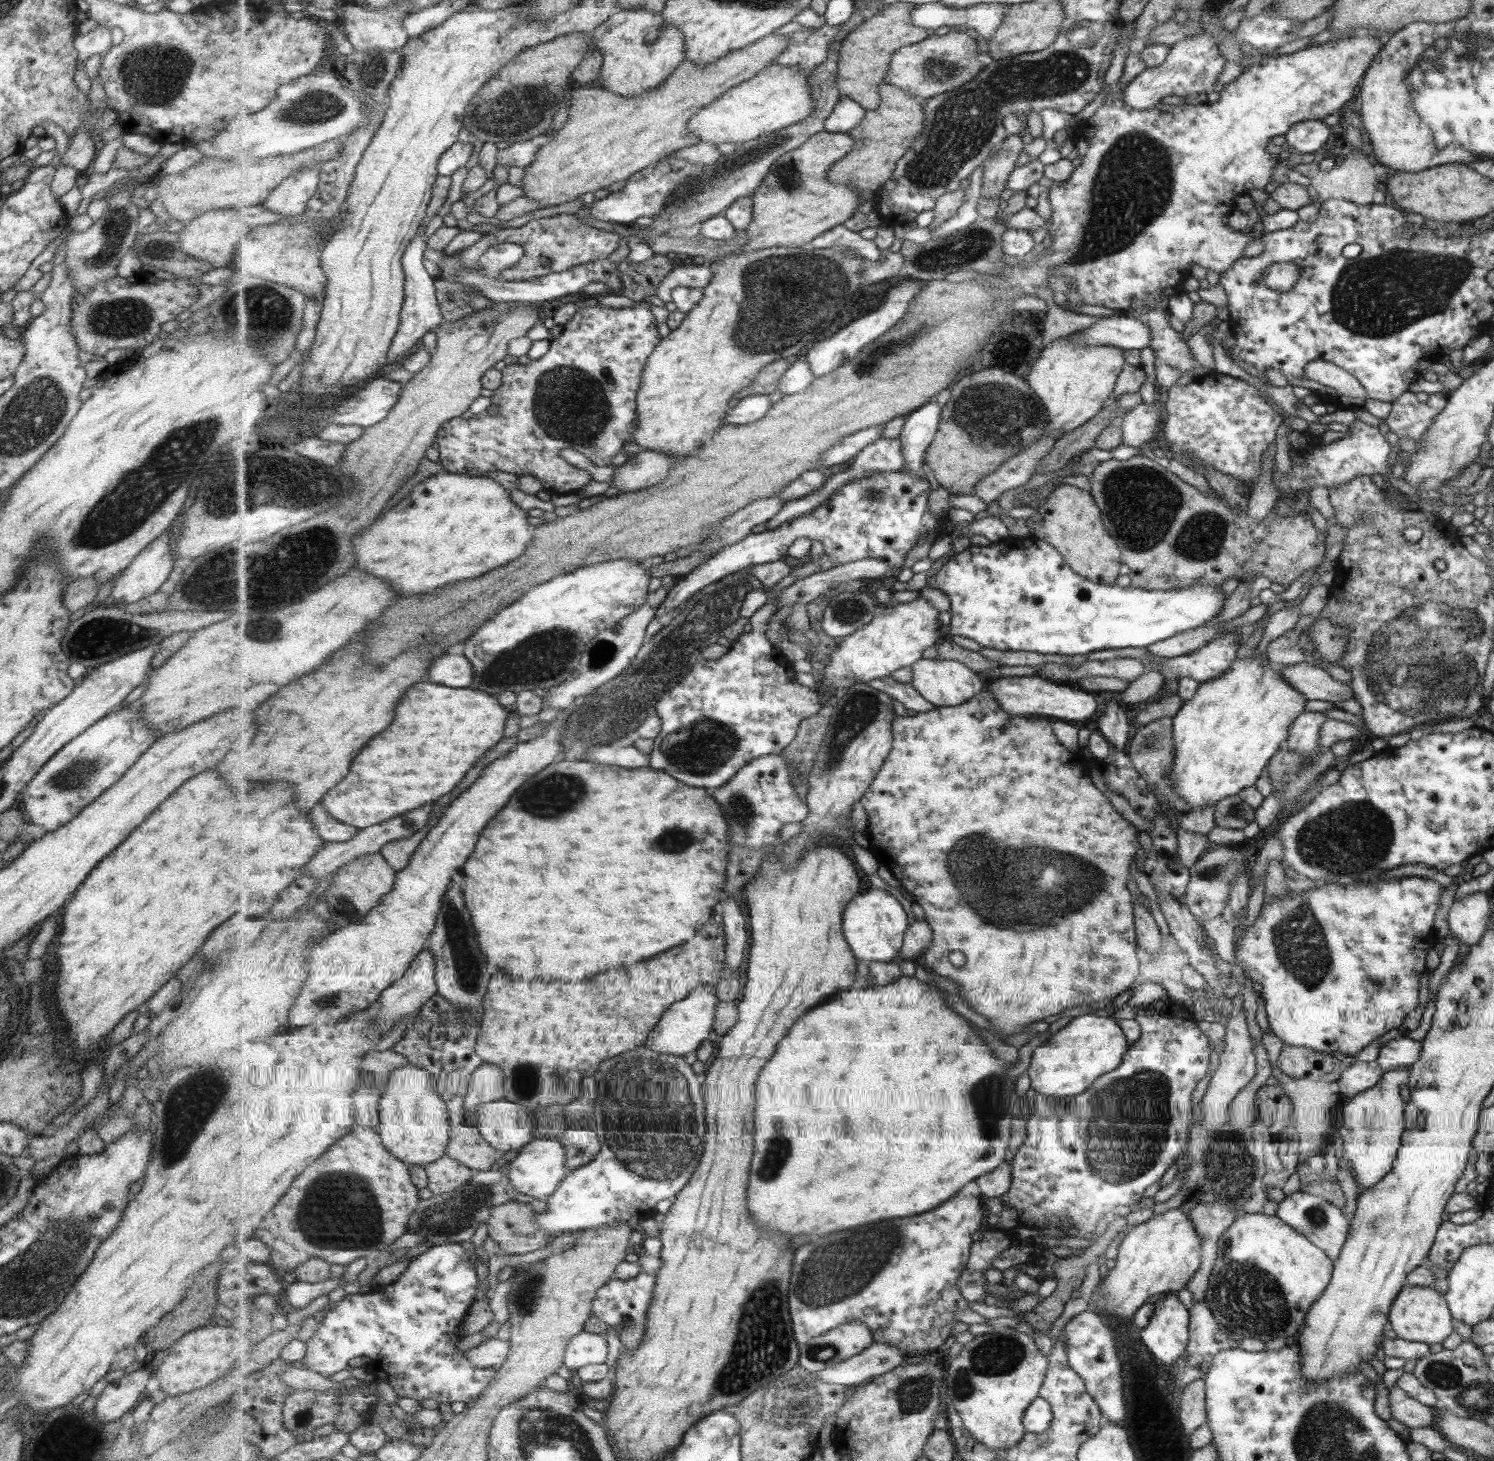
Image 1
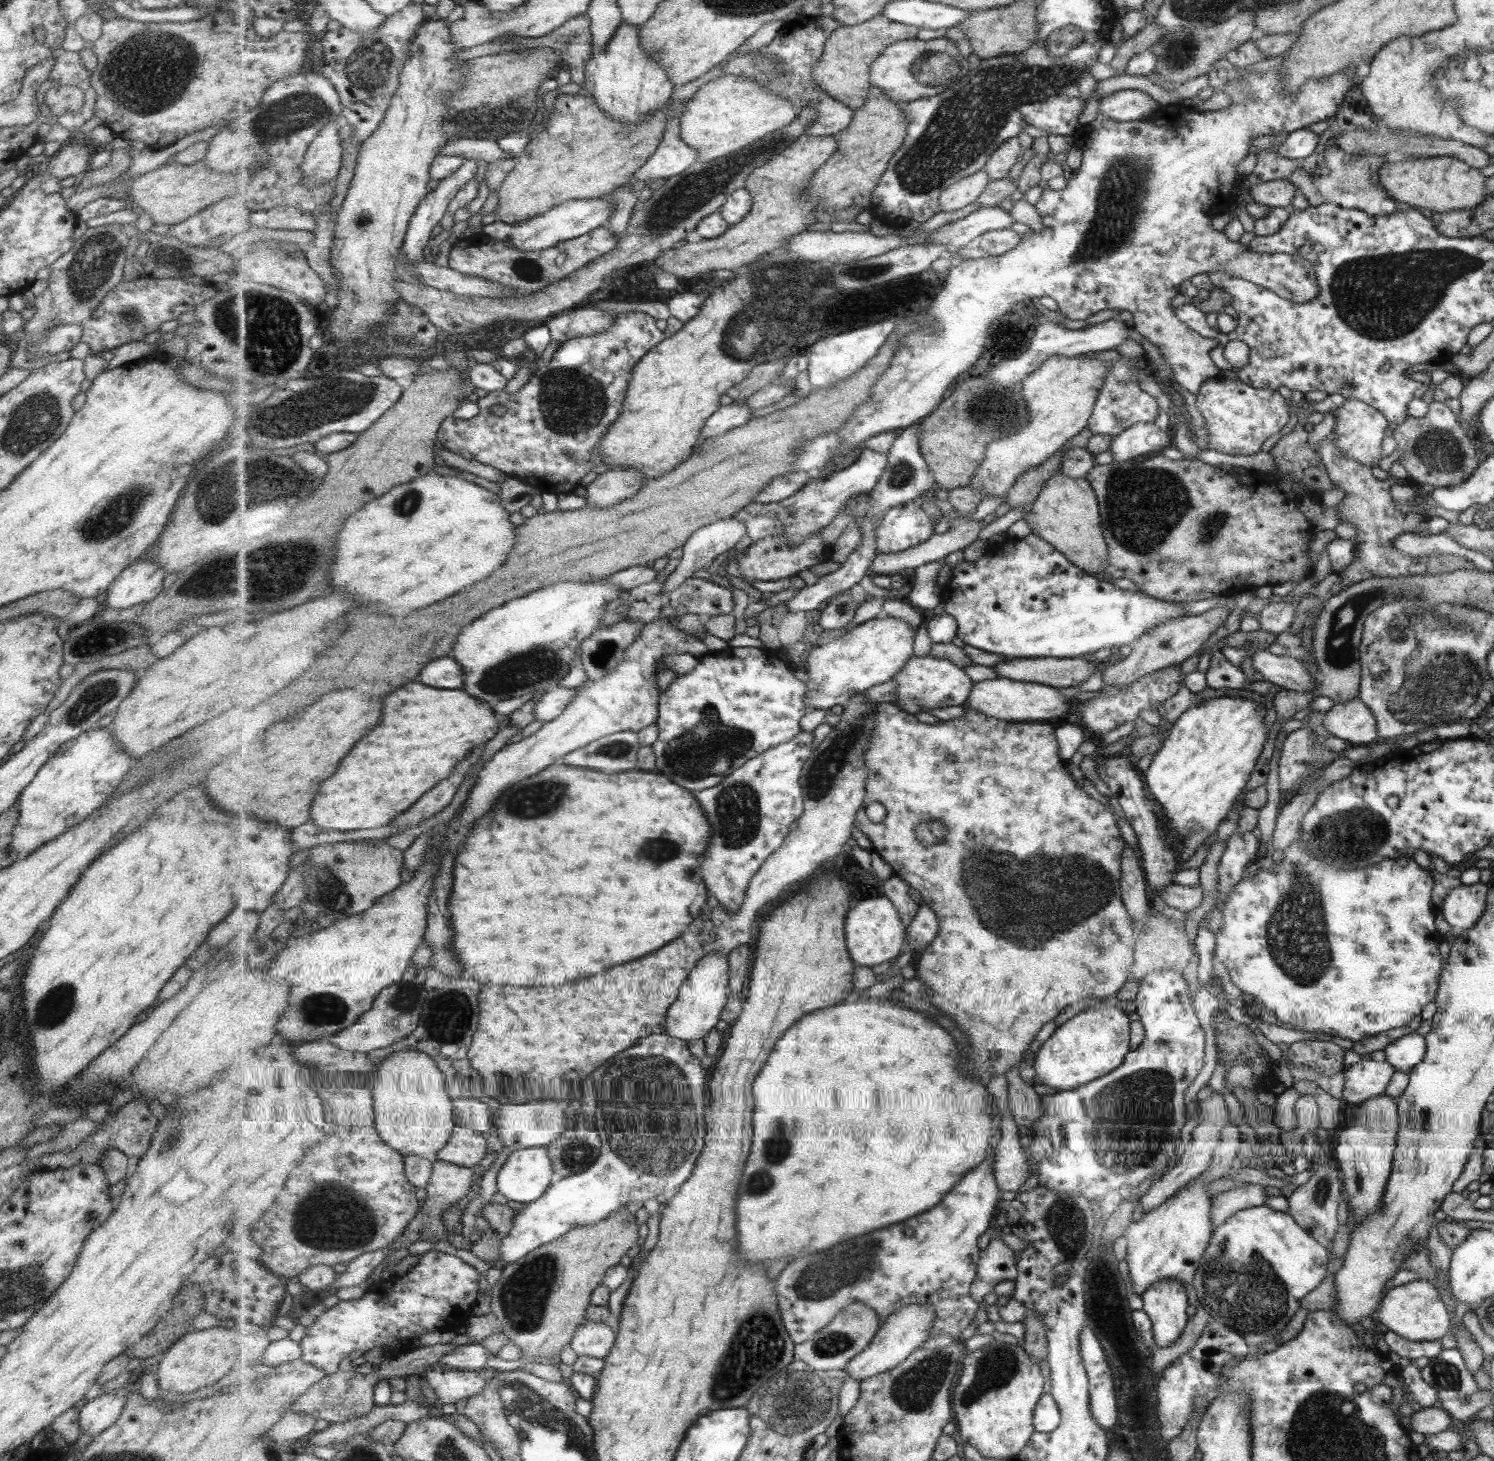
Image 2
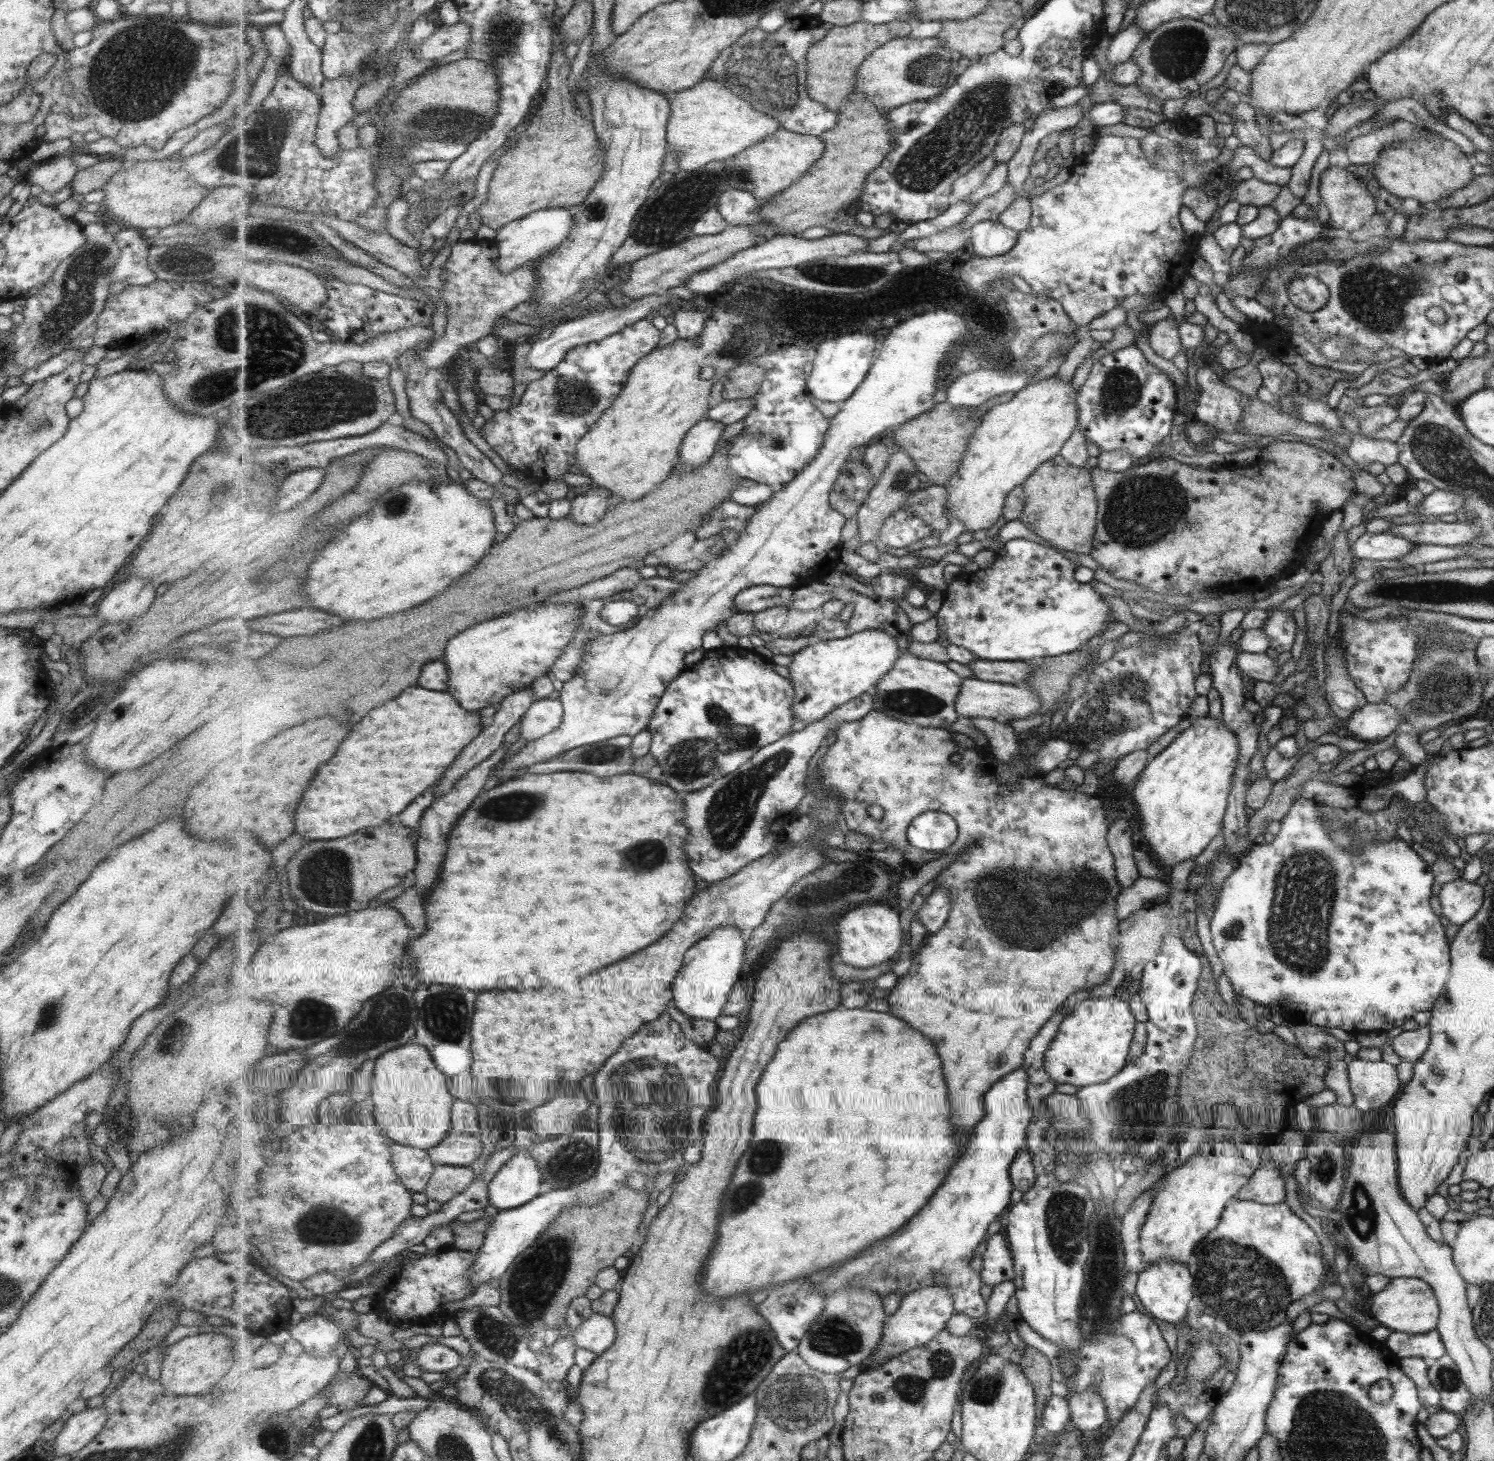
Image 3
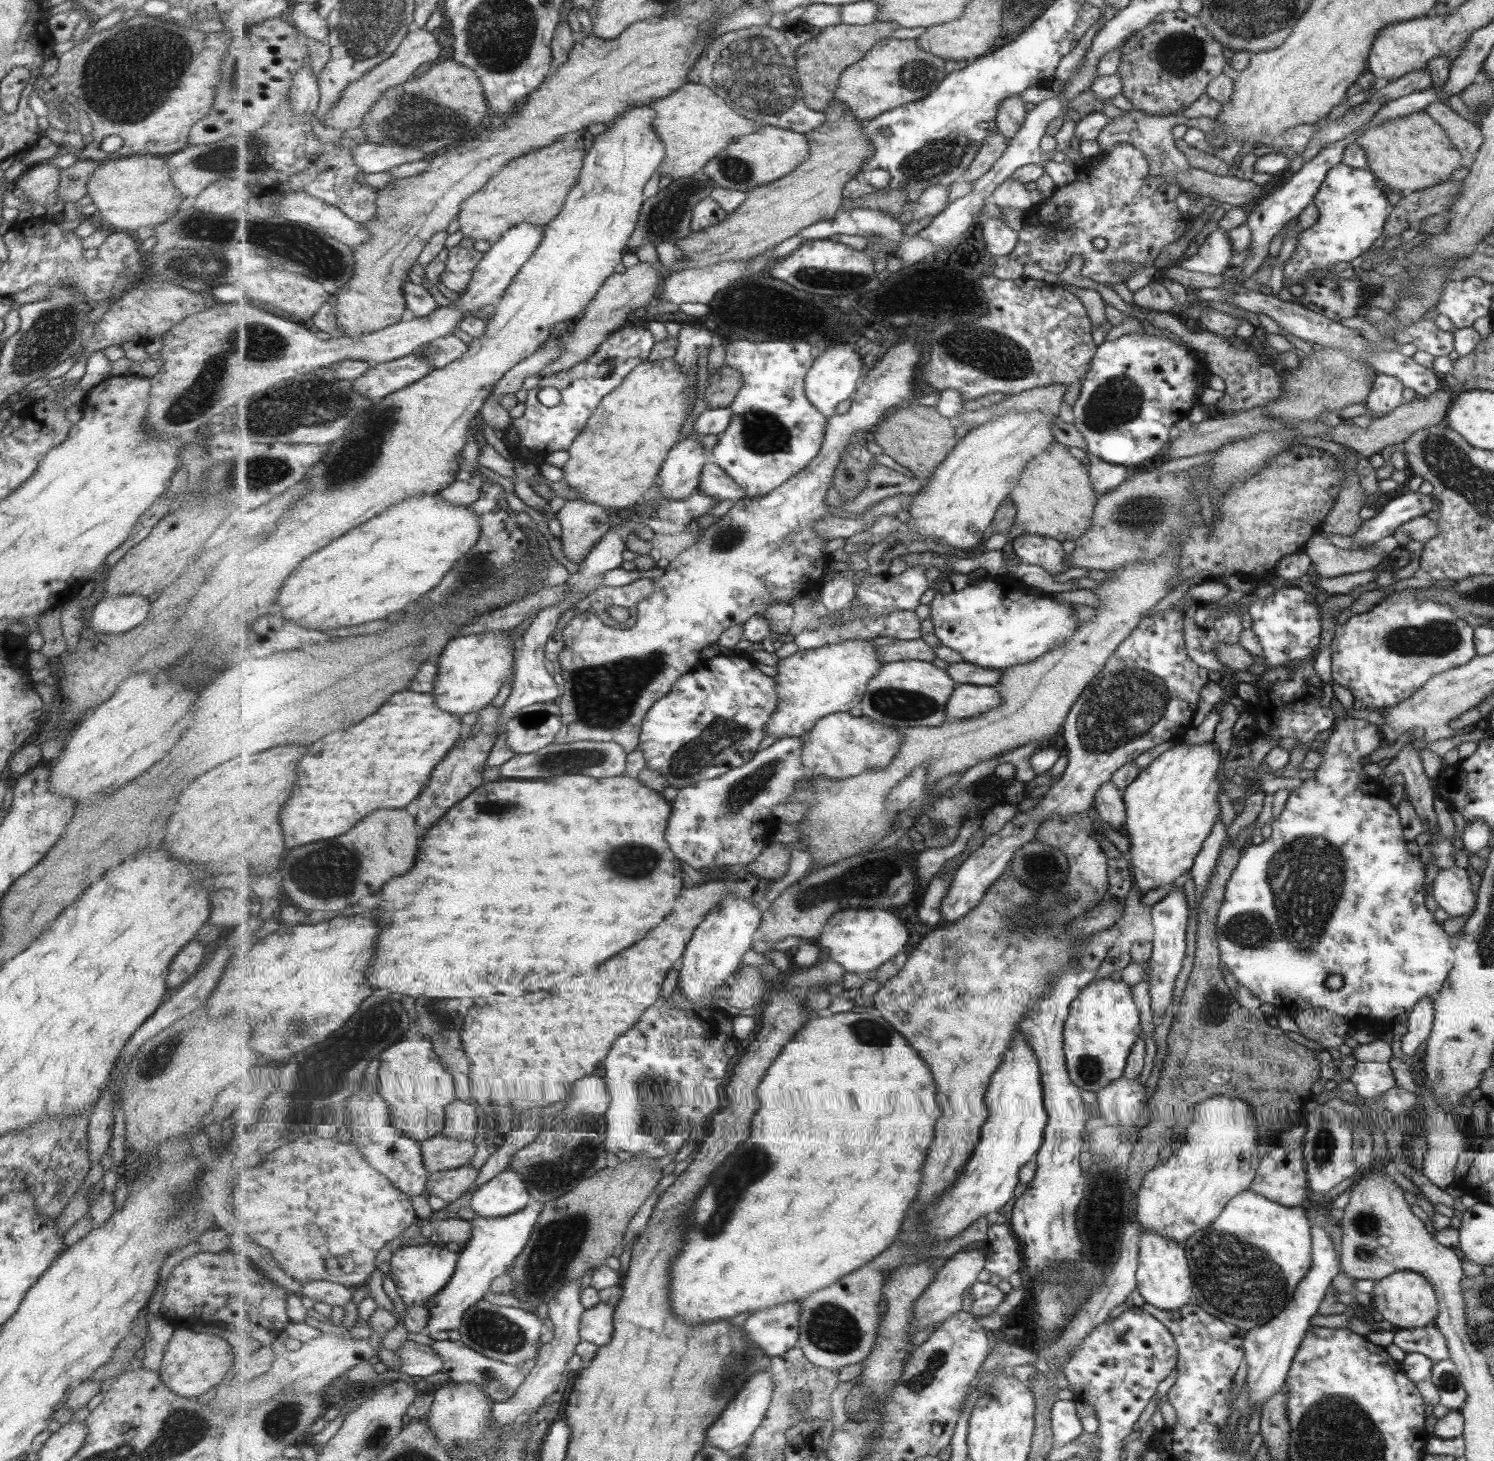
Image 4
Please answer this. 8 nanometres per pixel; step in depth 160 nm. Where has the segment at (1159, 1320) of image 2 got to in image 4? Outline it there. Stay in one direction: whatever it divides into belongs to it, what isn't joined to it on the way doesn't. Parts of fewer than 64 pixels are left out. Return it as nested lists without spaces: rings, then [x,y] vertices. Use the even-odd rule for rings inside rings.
[[[1139,1226],[1139,1245],[1137,1248],[1136,1289],[1143,1303],[1161,1311],[1177,1311],[1191,1304],[1193,1282],[1188,1258],[1177,1242],[1159,1237],[1157,1233],[1145,1231]]]

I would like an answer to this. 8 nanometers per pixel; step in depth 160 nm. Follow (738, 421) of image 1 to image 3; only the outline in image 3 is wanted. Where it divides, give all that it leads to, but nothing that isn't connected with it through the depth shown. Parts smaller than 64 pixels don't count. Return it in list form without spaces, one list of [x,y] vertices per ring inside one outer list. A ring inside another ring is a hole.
[[[701,420],[691,428],[681,445],[680,464],[685,463],[692,469],[705,464],[721,444],[723,432],[725,432],[725,424],[715,420]]]

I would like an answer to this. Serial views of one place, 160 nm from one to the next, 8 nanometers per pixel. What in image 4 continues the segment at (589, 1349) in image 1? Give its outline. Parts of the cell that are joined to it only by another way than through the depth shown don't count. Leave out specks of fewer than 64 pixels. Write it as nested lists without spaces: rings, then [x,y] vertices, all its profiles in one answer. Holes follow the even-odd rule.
[[[605,1303],[586,1310],[580,1324],[582,1340],[592,1342],[599,1347],[607,1346],[614,1337],[615,1315],[616,1308]]]

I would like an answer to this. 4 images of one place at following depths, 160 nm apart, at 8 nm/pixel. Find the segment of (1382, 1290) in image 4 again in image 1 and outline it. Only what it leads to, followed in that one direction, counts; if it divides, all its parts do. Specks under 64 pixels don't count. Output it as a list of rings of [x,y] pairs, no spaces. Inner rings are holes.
[[[1409,1286],[1401,1287],[1396,1301],[1389,1308],[1388,1322],[1396,1338],[1417,1341],[1423,1344],[1441,1344],[1451,1334],[1451,1314],[1444,1296],[1437,1294],[1431,1287]]]

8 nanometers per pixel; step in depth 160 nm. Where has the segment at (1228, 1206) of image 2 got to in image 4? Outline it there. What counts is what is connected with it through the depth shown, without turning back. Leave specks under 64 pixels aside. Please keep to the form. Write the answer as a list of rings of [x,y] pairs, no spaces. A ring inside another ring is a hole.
[[[1273,1144],[1269,1152],[1261,1158],[1260,1167],[1257,1168],[1257,1174],[1248,1189],[1286,1207],[1306,1205],[1312,1193],[1308,1188],[1302,1149]]]

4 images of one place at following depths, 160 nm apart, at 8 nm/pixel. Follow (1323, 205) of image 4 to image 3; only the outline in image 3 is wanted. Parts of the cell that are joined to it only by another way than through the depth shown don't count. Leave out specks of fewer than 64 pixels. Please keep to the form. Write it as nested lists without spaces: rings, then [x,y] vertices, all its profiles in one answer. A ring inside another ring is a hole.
[[[1329,165],[1327,169],[1320,173],[1320,199],[1325,203],[1329,214],[1325,222],[1325,238],[1338,234],[1345,236],[1358,235],[1358,230],[1361,229],[1362,223],[1375,214],[1371,195],[1363,187],[1363,183],[1356,181],[1357,177],[1355,179],[1353,177],[1351,171],[1345,171],[1344,167],[1338,167],[1337,165]],[[1339,200],[1343,200],[1343,204]]]

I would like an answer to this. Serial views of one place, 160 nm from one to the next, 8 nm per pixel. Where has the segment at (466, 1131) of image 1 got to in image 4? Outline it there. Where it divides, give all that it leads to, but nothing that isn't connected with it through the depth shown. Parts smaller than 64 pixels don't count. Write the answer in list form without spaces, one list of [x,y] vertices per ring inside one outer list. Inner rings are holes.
[[[443,1134],[422,1142],[424,1163],[430,1174],[469,1165],[477,1151],[474,1141],[450,1139]]]

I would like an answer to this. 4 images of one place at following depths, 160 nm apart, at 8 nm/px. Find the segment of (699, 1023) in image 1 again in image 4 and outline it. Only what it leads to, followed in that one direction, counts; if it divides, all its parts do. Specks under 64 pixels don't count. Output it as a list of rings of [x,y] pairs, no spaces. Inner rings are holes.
[[[729,895],[694,932],[681,960],[677,982],[678,988],[693,1004],[713,1004],[714,994],[724,984],[728,985],[733,974],[739,972],[743,956],[753,950],[753,936],[762,921],[763,913],[756,906],[745,897]]]

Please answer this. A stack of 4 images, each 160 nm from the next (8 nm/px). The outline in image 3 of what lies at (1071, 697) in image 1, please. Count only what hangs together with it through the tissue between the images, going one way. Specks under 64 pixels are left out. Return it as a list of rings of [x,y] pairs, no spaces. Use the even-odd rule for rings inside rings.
[[[973,676],[964,679],[961,694],[957,699],[957,712],[961,717],[968,718],[992,718],[1006,722],[1010,718],[1021,720],[1029,718],[1038,710],[1041,710],[1041,695],[1027,684],[1021,685],[1025,688],[1019,688],[1020,685],[1003,684],[997,681],[988,681],[973,678]]]

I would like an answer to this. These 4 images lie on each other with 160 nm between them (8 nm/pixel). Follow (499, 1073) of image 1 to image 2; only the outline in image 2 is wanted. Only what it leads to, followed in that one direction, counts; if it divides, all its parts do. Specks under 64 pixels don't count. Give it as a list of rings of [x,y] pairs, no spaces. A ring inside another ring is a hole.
[[[460,1098],[452,1103],[454,1104],[454,1112],[457,1113],[457,1124],[479,1131],[484,1135],[492,1130],[492,1108],[489,1108],[485,1102]]]

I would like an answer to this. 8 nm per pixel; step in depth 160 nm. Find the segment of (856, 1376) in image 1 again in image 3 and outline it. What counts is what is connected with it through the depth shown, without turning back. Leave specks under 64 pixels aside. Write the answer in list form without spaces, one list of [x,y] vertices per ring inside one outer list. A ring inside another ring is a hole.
[[[926,1286],[903,1296],[896,1312],[884,1323],[884,1336],[881,1338],[879,1348],[868,1356],[870,1364],[877,1364],[881,1360],[888,1361],[906,1350],[929,1344],[945,1330],[945,1324],[955,1314],[955,1299],[947,1291],[946,1286]]]

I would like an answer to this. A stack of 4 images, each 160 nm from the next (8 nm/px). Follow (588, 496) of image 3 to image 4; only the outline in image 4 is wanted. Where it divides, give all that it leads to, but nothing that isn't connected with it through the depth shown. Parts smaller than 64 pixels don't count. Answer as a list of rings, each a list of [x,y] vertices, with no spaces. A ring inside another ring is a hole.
[[[567,500],[557,512],[557,518],[562,524],[561,544],[565,556],[576,567],[613,527],[607,509],[586,500]]]

